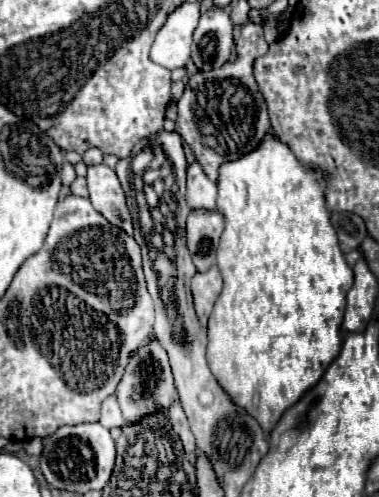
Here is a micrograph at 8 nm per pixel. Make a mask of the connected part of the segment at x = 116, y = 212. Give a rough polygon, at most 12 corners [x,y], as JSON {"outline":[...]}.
{"outline":[[107,165],[87,169],[93,207],[133,235],[125,193]]}

